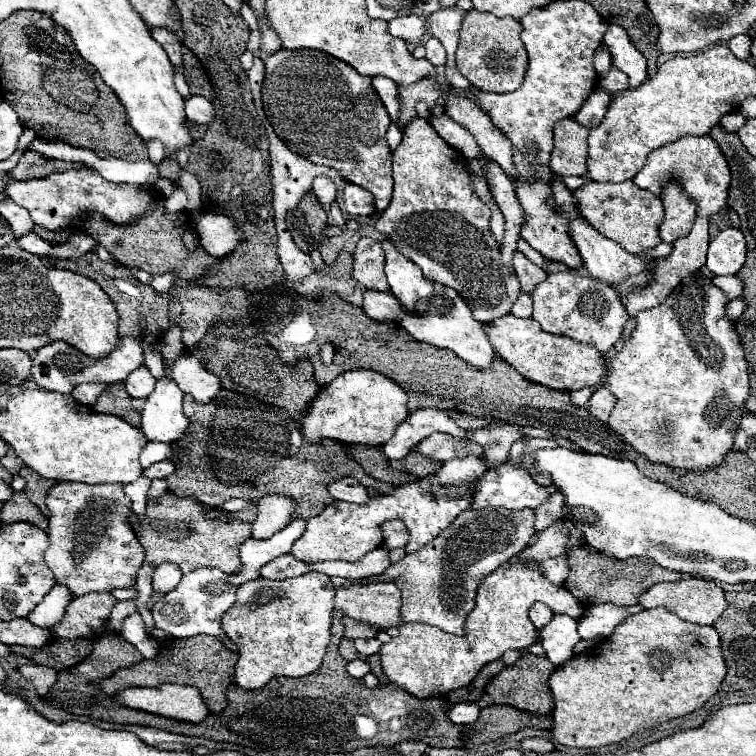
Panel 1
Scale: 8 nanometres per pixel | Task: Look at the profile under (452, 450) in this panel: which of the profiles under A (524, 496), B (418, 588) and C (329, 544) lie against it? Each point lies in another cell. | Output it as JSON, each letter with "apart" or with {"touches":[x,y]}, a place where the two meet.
{"A":"apart","B":"apart","C":{"touches":[461,458]}}

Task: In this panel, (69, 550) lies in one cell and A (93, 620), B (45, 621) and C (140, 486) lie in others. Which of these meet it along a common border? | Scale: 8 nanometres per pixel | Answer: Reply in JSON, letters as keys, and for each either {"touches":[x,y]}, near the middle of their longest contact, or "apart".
{"A":{"touches":[91,592]},"B":{"touches":[66,588]},"C":{"touches":[127,498]}}

